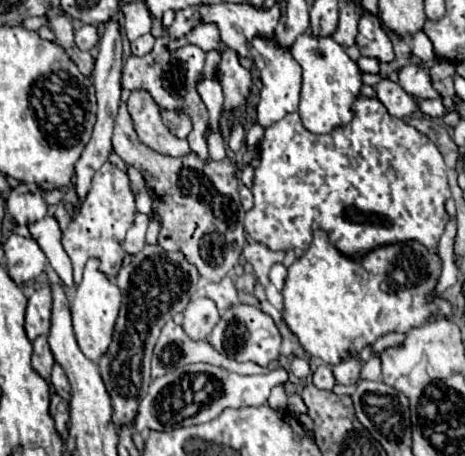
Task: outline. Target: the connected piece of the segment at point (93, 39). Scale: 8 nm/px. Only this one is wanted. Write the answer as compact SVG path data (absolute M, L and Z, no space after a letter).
M83 25L81 29L75 31L75 43L81 51L91 51L99 41L97 29L93 25Z

